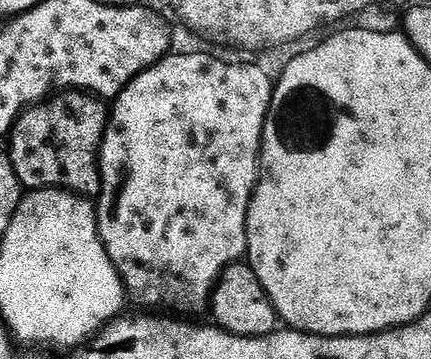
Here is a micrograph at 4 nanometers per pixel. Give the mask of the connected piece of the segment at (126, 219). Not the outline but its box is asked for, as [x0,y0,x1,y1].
[95,53,274,317]

